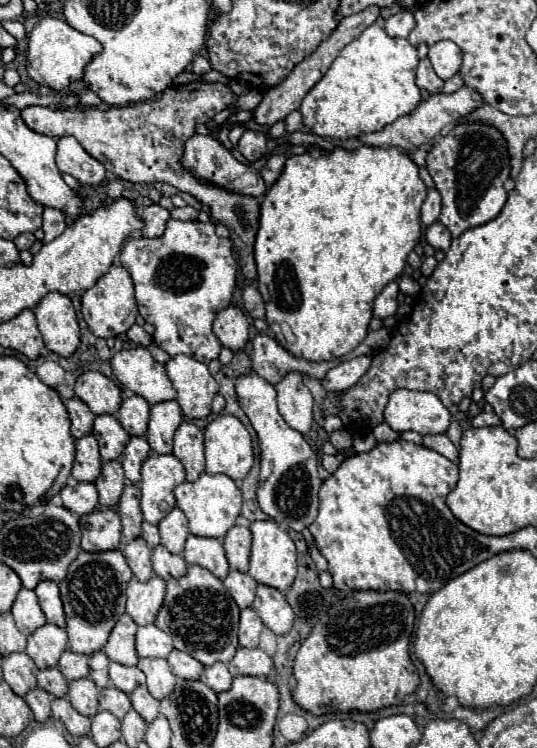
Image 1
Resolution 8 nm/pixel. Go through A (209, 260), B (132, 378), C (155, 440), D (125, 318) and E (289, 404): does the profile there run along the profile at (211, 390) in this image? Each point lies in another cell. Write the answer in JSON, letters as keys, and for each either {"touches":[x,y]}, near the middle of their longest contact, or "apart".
{"A":{"touches":[192,358]},"B":{"touches":[171,382]},"C":{"touches":[180,408]},"D":"apart","E":"apart"}

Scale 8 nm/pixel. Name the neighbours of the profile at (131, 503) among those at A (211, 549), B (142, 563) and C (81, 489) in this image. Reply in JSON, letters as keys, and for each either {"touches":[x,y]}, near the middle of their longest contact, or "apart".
{"A":"apart","B":{"touches":[132,539]},"C":"apart"}

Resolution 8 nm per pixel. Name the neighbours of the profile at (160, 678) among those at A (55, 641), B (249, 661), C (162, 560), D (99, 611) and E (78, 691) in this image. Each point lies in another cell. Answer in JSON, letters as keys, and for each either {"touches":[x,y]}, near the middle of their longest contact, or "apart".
{"A":"apart","B":"apart","C":"apart","D":"apart","E":"apart"}

